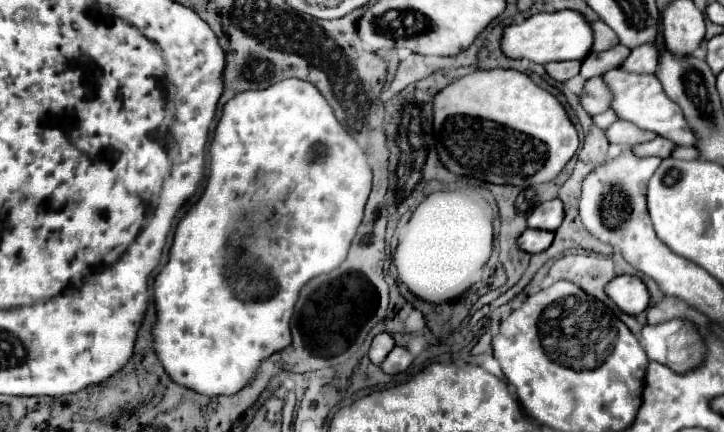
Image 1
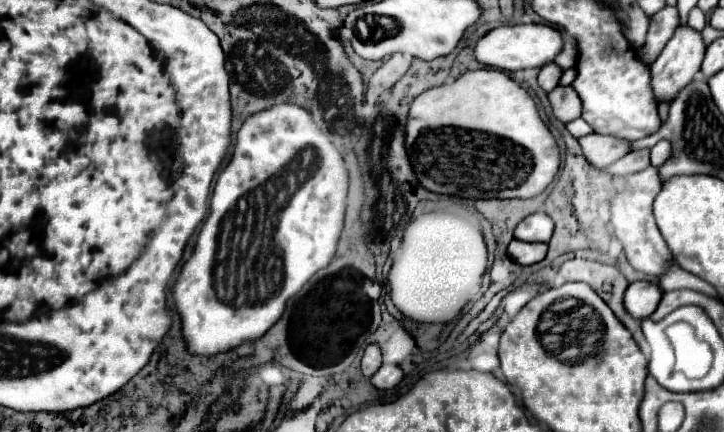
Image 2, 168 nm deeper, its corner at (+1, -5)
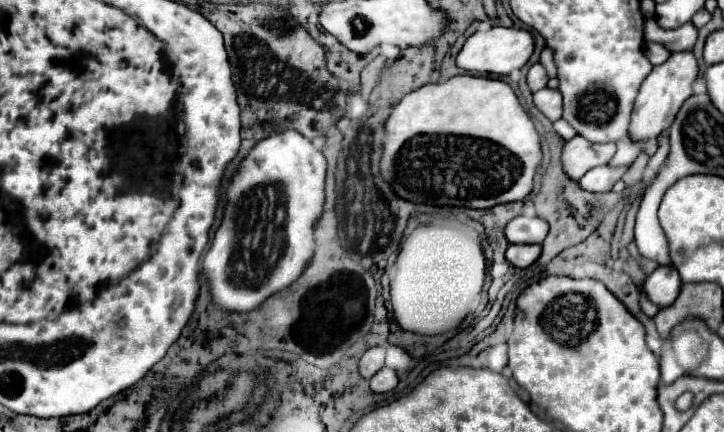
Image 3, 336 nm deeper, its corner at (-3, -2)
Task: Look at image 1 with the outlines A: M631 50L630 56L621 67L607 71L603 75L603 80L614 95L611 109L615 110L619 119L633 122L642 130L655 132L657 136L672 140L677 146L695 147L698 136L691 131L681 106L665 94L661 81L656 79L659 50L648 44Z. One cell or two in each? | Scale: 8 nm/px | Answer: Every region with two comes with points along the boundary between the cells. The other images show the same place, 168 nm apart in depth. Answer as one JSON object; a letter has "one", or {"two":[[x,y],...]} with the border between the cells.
{"A":{"two":[[620,68],[633,74],[651,73],[654,75]]}}

